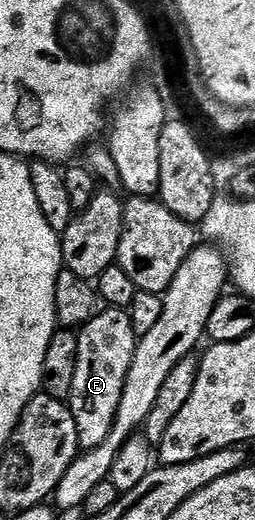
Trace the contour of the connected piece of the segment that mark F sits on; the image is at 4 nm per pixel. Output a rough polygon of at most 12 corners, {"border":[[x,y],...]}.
{"border":[[127,311],[79,330],[70,408],[85,450],[112,433],[137,340]]}

